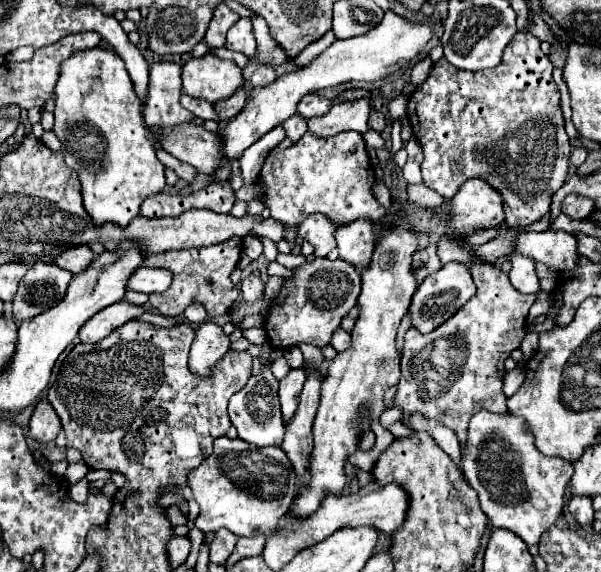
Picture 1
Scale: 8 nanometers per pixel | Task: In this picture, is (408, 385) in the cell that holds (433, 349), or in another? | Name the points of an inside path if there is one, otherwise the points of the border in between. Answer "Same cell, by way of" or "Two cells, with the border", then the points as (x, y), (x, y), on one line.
Same cell, by way of (420, 368)

